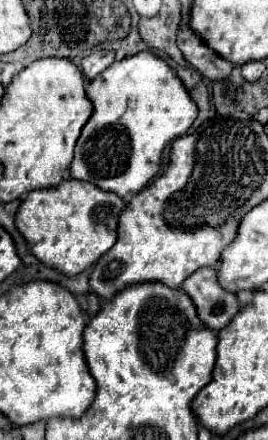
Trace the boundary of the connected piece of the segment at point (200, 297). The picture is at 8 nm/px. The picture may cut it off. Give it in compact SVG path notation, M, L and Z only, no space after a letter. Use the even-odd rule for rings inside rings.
M212 266L196 270L188 280L184 280L182 290L192 296L202 322L212 330L222 330L240 310L236 294L220 286L218 270Z

